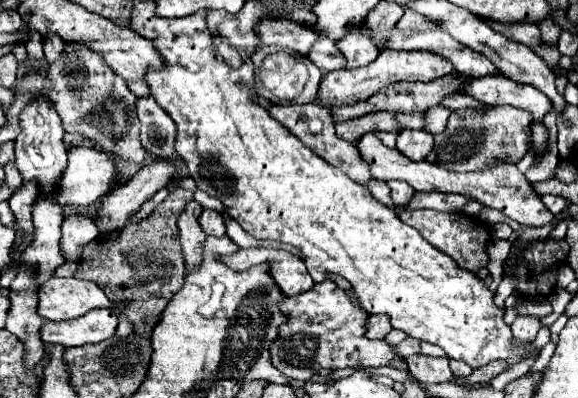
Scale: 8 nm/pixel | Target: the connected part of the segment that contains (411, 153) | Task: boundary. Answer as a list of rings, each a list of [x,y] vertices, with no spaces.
[[[403,130],[397,134],[397,150],[407,158],[425,160],[433,148],[433,136],[423,130]]]

